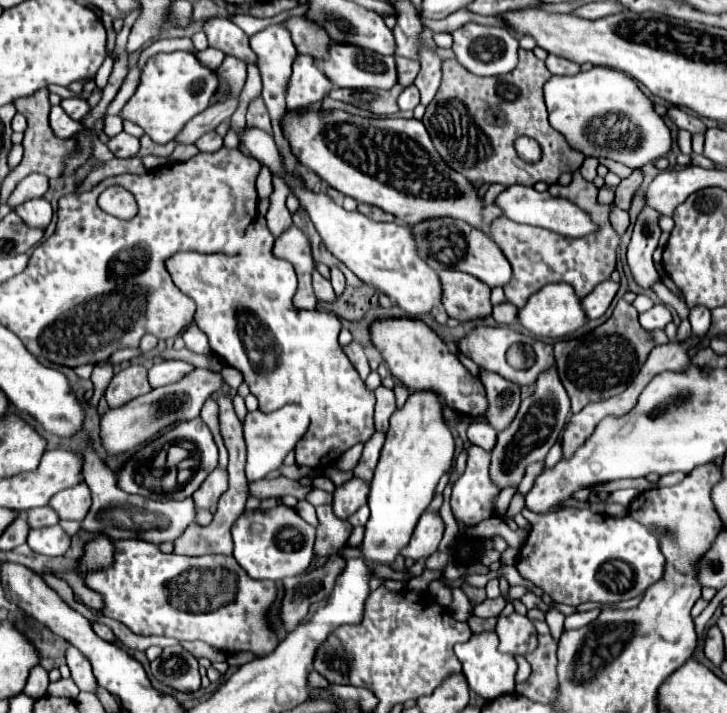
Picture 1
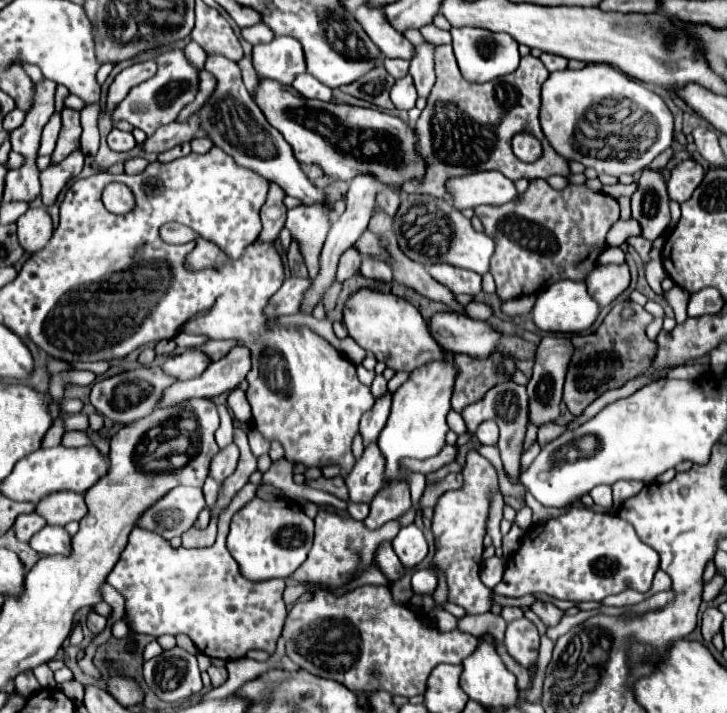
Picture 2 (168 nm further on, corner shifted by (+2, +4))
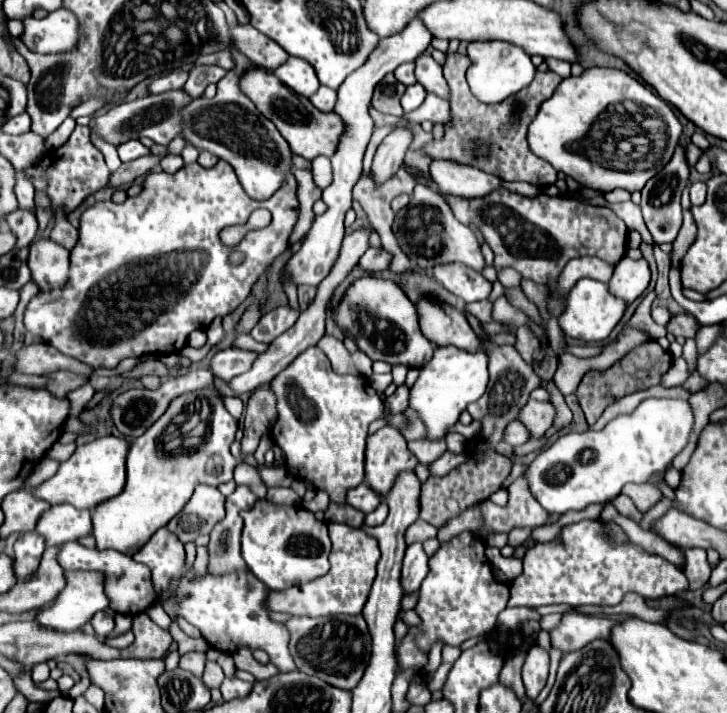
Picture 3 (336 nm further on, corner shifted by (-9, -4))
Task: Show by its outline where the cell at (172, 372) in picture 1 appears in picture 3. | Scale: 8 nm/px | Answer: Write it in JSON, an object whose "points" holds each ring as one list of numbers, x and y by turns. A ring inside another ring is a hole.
{"points":[[226,348,226,350,214,354,214,358,210,360,210,370,212,370,214,378,220,378,220,380,228,382,234,376,246,372,252,366,254,360,256,360,256,352]]}

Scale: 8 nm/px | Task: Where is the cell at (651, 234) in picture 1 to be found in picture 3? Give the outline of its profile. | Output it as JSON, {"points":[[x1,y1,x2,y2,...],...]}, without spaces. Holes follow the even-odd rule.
{"points":[[678,146,676,154,672,156,672,160,668,162,668,166,664,166,664,170,660,174,656,174,656,178,652,178,644,188,642,188,642,214,644,214,644,222,646,228,650,230,652,238,656,244,662,242,674,242,676,234,682,226,682,208,680,208,680,194,682,188,688,184,688,164,684,158,684,148]]}

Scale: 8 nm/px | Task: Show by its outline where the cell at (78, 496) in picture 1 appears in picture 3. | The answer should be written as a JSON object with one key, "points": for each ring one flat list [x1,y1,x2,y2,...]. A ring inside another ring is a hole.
{"points":[[58,504,44,512,44,518,36,524,36,532,48,538,48,546,58,546,60,542,78,540,90,534,90,510,78,510,70,504]]}

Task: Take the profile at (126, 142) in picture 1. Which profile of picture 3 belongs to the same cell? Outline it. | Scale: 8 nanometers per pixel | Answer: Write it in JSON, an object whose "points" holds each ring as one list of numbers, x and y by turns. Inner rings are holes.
{"points":[[130,140,130,142,124,142,118,146,118,154,120,154,122,162,132,162,144,154,150,154,150,150,146,146,142,146,138,140]]}

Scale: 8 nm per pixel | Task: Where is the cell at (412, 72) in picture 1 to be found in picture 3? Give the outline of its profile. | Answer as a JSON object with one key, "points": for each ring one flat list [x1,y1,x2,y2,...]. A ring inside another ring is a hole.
{"points":[[402,64,394,70,394,76,398,78,398,82,410,86,416,82,416,76,414,76,414,64]]}

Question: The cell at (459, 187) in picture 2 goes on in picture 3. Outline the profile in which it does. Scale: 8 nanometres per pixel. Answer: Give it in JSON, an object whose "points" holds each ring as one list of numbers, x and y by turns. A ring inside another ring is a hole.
{"points":[[432,162,430,176,438,186,438,192,452,198,476,200,490,196,494,190,504,188,504,180,480,172,472,166,454,166,456,162]]}

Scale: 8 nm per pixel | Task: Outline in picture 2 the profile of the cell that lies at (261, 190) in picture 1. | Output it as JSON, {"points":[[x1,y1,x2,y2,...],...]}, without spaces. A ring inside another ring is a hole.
{"points":[[271,184,267,202,260,211,261,222,263,222,263,232,259,236,261,242,275,242,279,238,279,232,283,230,286,221,287,208,283,204,285,196,287,194,277,184]]}

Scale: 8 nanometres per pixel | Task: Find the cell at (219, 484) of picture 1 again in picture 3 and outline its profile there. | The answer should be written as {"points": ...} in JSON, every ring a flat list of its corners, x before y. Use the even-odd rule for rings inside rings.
{"points":[[258,388,250,396,246,408,240,462,246,462,246,456,256,452,260,436,272,428,274,420,276,420,276,396,268,388]]}

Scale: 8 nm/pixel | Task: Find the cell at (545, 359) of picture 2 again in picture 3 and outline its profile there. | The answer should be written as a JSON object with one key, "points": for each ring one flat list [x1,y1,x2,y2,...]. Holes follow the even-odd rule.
{"points":[[648,294,648,296,642,300,642,304,636,308,632,320,628,322,628,326,630,326,630,328,640,328,640,330,644,330,650,338,658,340,658,338,666,336,666,326,658,326,658,324,652,320,652,316,650,316,650,304,652,304,652,300,654,300,654,294]]}

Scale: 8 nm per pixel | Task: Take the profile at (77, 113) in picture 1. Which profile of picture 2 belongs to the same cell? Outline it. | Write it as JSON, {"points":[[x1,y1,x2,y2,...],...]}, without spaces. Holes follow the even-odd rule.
{"points":[[65,108,61,112,61,132,57,146,51,154,51,164,59,164,63,158,67,158,71,152,79,148,79,136,81,136,81,124,79,124,79,112]]}

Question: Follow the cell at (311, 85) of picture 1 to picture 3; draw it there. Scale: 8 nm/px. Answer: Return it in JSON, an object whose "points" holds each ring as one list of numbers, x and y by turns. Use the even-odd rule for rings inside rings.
{"points":[[320,86,316,94,310,96,310,102,320,110,320,112,332,112,336,104,336,92,328,86]]}

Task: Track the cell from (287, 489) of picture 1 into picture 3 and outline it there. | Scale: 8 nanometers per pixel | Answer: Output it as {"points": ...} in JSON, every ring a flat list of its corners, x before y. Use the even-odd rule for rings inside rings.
{"points":[[362,482,360,486,348,490,346,504,350,504,356,510,368,514,368,512,372,512,380,504,380,498,376,498,376,494,372,494,372,490,368,490,368,486]]}

